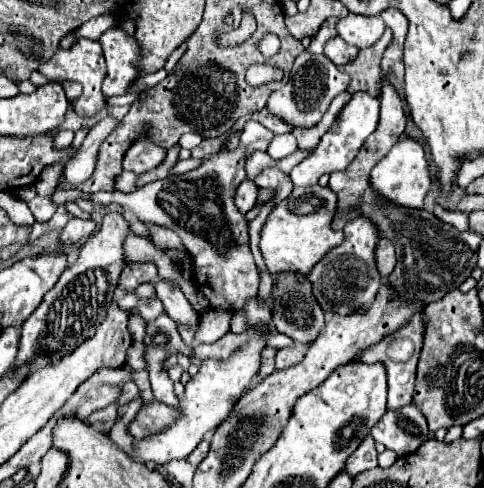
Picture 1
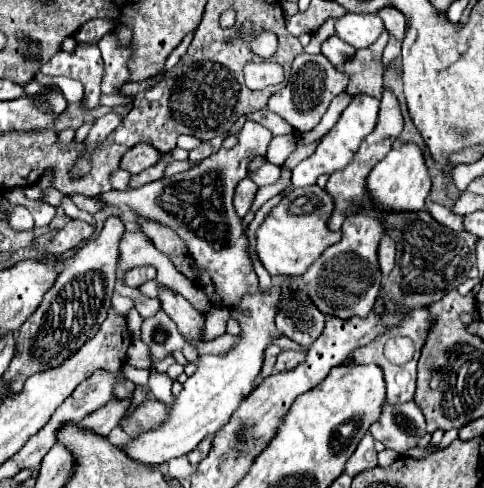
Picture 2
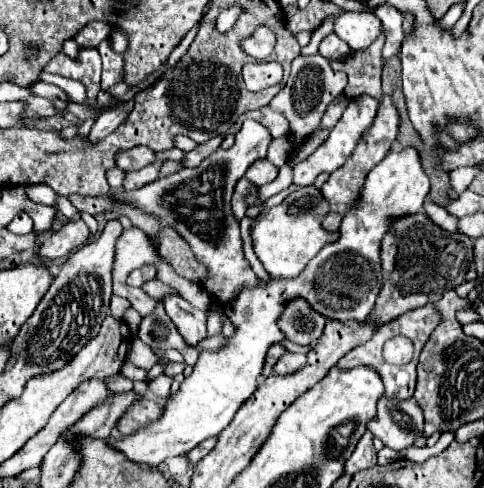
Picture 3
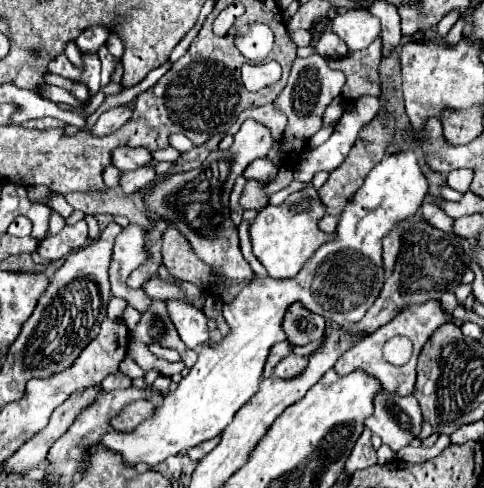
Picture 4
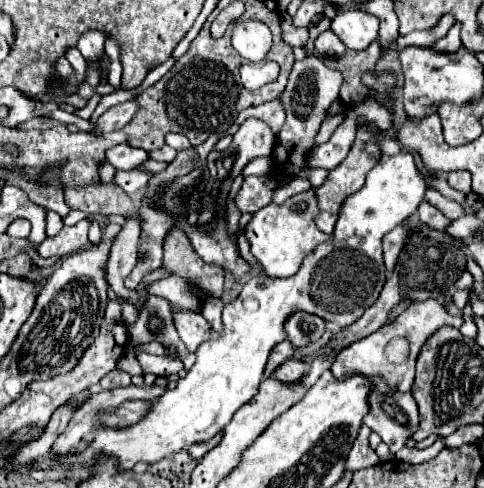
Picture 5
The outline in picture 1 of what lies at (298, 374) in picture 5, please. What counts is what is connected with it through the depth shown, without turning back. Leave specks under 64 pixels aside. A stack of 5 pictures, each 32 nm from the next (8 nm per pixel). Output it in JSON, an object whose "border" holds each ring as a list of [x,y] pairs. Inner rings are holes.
{"border":[[[296,346],[296,348],[282,348],[276,354],[276,370],[284,370],[290,368],[294,364],[298,364],[306,354],[306,346]]]}

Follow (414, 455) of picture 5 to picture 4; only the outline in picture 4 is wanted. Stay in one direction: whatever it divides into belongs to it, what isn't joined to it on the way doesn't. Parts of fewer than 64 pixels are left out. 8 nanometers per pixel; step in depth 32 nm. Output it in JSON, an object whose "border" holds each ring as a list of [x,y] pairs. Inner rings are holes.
{"border":[[[440,436],[440,438],[436,440],[436,444],[430,446],[430,448],[420,448],[420,446],[414,448],[414,446],[408,446],[408,448],[404,448],[404,450],[396,452],[396,456],[398,456],[400,460],[418,464],[418,462],[426,462],[426,460],[438,456],[446,446],[448,446],[448,436]]]}

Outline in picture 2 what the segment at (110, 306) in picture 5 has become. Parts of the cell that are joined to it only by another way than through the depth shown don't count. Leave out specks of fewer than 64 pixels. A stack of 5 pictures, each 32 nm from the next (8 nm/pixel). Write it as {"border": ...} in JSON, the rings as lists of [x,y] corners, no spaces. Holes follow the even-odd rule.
{"border":[[[114,294],[111,299],[111,307],[116,313],[125,315],[134,307],[134,303],[132,300],[128,300],[128,298],[124,298],[124,296],[120,296],[120,294]]]}

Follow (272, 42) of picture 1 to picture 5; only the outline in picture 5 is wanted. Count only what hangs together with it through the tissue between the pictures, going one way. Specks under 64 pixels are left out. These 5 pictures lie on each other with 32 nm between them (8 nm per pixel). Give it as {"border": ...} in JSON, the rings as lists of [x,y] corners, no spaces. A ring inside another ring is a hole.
{"border":[[[238,20],[232,28],[232,46],[242,58],[260,62],[272,46],[272,34],[268,26],[258,20]]]}

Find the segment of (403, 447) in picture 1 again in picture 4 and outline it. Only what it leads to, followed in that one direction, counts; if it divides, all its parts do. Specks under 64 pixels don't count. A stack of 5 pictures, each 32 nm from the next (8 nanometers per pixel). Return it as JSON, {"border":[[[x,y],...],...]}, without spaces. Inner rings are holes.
{"border":[[[384,388],[374,396],[374,414],[364,424],[382,438],[394,452],[408,446],[422,428],[422,414],[416,398],[392,396]]]}

